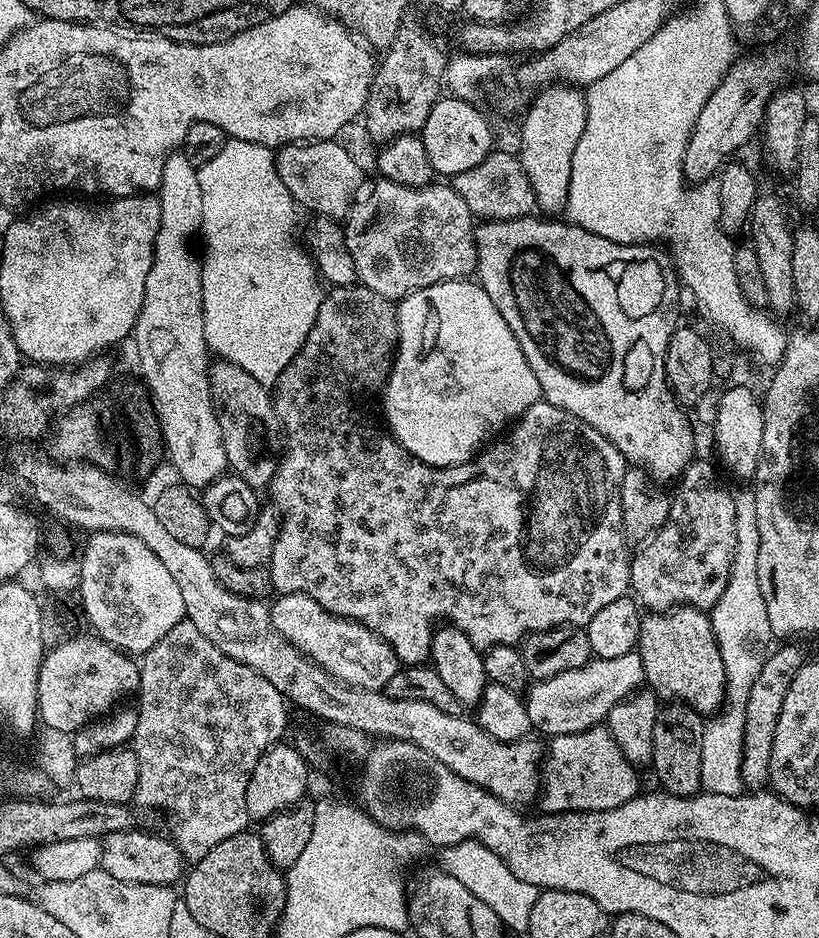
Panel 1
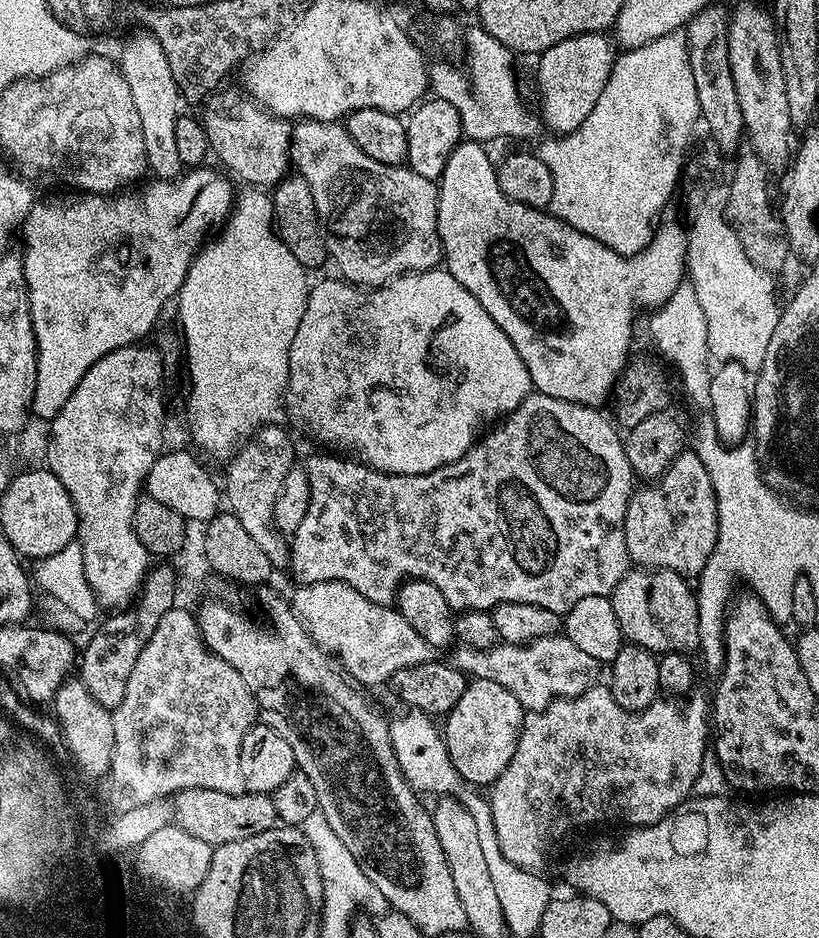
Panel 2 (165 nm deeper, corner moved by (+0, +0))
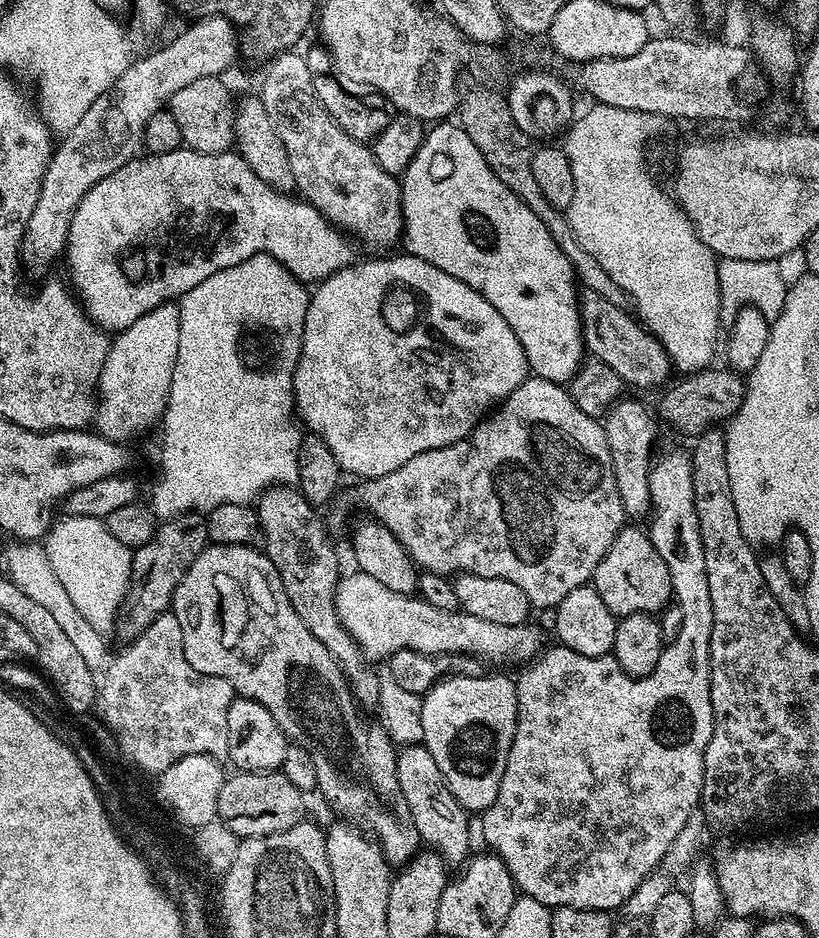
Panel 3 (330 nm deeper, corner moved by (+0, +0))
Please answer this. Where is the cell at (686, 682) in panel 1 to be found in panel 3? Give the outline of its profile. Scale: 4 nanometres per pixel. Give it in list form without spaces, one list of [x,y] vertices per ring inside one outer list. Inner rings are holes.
[[[625,526],[614,538],[610,550],[598,562],[591,578],[591,587],[606,602],[613,616],[623,618],[634,614],[659,614],[669,607],[673,599],[670,570],[662,562],[662,554],[652,545],[651,535],[640,526]]]

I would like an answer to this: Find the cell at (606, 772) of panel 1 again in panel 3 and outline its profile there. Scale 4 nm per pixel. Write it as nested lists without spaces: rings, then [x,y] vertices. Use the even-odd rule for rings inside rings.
[[[687,455],[684,456],[666,456],[662,460],[657,459],[648,474],[648,485],[650,486],[650,498],[652,499],[651,520],[652,528],[650,527],[650,535],[652,545],[658,550],[658,554],[662,554],[662,562],[666,562],[666,570],[670,570],[670,586],[672,587],[673,597],[678,598],[678,607],[682,610],[682,630],[678,630],[678,638],[674,638],[674,642],[665,647],[658,658],[658,666],[654,666],[654,670],[649,676],[628,676],[618,666],[615,656],[609,654],[607,656],[587,656],[586,654],[578,654],[574,650],[563,646],[549,647],[535,662],[529,663],[523,669],[524,672],[520,676],[520,680],[515,681],[516,685],[516,701],[518,702],[518,714],[516,715],[516,729],[514,730],[514,742],[510,746],[510,754],[506,758],[506,770],[502,774],[502,782],[498,786],[498,798],[494,798],[492,805],[487,808],[479,817],[480,832],[484,835],[484,840],[489,844],[491,851],[500,857],[500,860],[510,870],[512,880],[515,882],[517,889],[523,895],[537,899],[549,910],[554,908],[581,908],[582,910],[594,910],[595,912],[606,912],[609,914],[623,909],[624,904],[632,894],[638,890],[638,886],[643,879],[650,876],[656,871],[660,864],[660,859],[666,854],[666,850],[670,848],[670,844],[674,838],[678,837],[679,831],[684,827],[686,818],[689,817],[690,811],[694,810],[700,804],[700,791],[702,790],[702,782],[704,781],[704,755],[706,754],[706,746],[712,737],[712,699],[710,698],[710,630],[714,626],[714,610],[710,606],[710,582],[706,582],[706,554],[702,554],[702,534],[698,530],[698,514],[694,510],[694,486],[692,485],[692,461]]]

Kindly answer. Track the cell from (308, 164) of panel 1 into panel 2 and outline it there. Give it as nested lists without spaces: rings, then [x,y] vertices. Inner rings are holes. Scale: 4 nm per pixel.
[[[240,96],[211,97],[210,104],[221,108],[202,120],[209,149],[237,181],[245,180],[243,183],[248,186],[275,186],[290,172],[292,131],[283,119],[261,108],[255,100]]]

